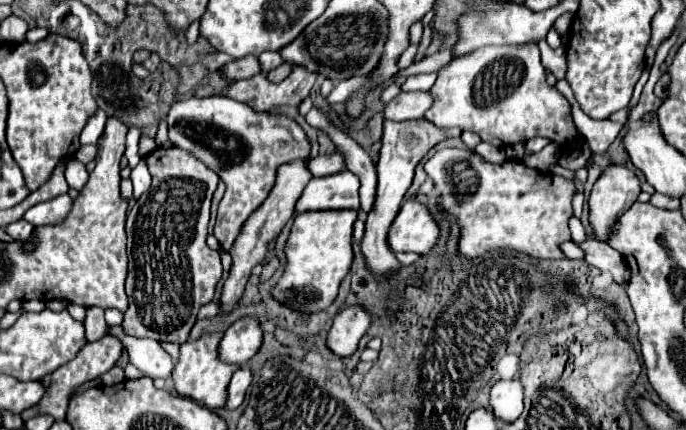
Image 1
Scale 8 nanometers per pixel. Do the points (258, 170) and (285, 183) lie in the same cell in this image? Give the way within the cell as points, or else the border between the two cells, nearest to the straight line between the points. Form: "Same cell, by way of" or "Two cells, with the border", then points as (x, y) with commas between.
Two cells, with the border (233, 247), (237, 237), (241, 234), (243, 225), (269, 196), (276, 179), (277, 169), (285, 163), (309, 158)

